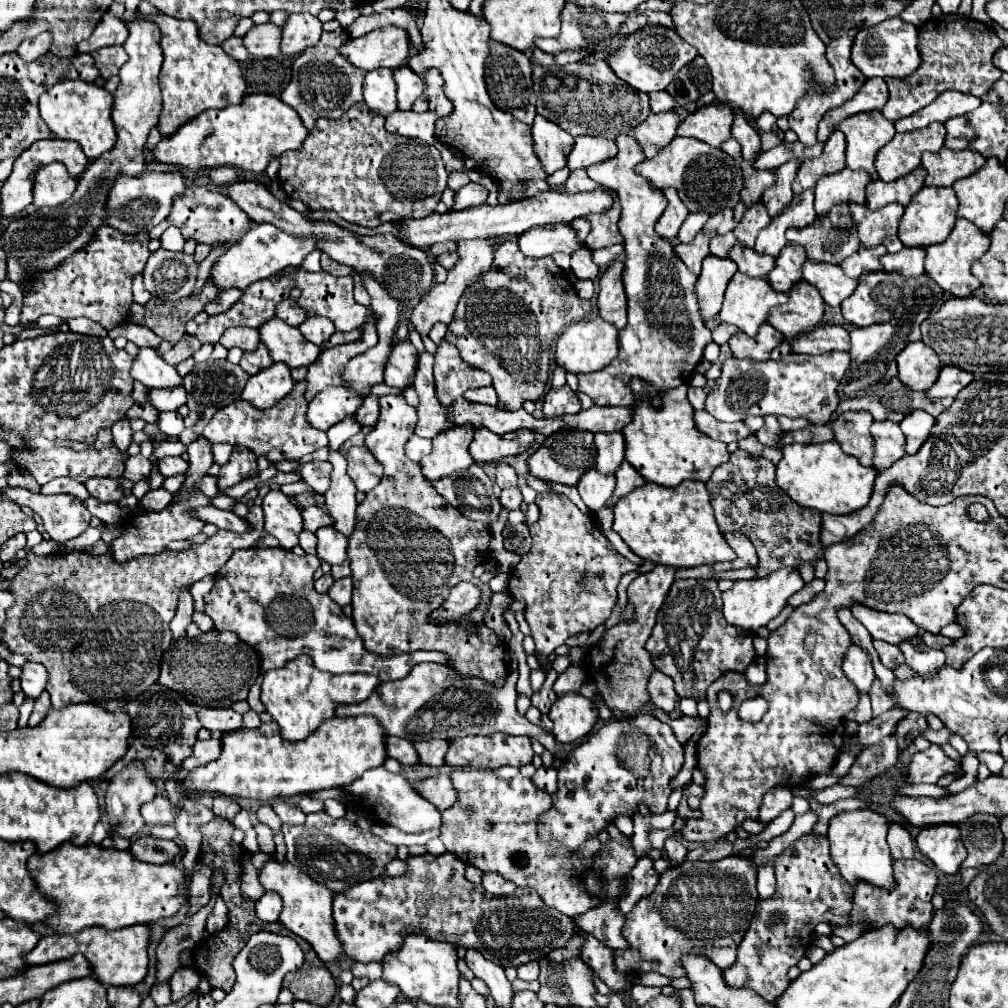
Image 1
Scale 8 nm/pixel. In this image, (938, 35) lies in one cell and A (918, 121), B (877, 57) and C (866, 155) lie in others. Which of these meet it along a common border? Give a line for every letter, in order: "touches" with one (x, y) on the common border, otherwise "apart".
A: touches (934, 100)
B: touches (919, 59)
C: touches (885, 117)

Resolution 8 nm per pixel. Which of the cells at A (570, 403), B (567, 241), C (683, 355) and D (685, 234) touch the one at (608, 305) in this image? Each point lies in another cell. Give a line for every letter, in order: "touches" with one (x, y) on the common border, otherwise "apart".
A: apart
B: apart
C: touches (625, 291)
D: apart

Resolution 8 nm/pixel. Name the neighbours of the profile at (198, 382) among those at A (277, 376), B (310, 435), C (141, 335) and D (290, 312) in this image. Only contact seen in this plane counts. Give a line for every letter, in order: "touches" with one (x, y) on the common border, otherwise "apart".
A: touches (243, 387)
B: touches (217, 411)
C: apart
D: apart

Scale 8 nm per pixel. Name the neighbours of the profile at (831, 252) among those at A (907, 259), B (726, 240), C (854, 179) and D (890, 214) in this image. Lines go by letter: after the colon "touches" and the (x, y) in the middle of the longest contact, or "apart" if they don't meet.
A: apart
B: apart
C: touches (834, 205)
D: touches (855, 224)

